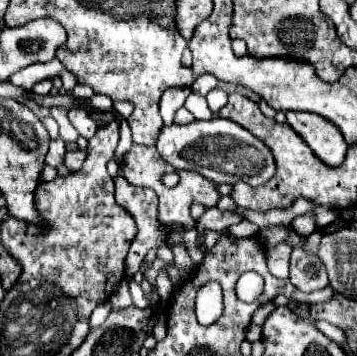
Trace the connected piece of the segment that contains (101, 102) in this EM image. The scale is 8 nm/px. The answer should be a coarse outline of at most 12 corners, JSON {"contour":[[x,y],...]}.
{"contour":[[94,94],[88,98],[100,112],[112,112],[116,120],[122,116],[112,108],[108,96]]}

